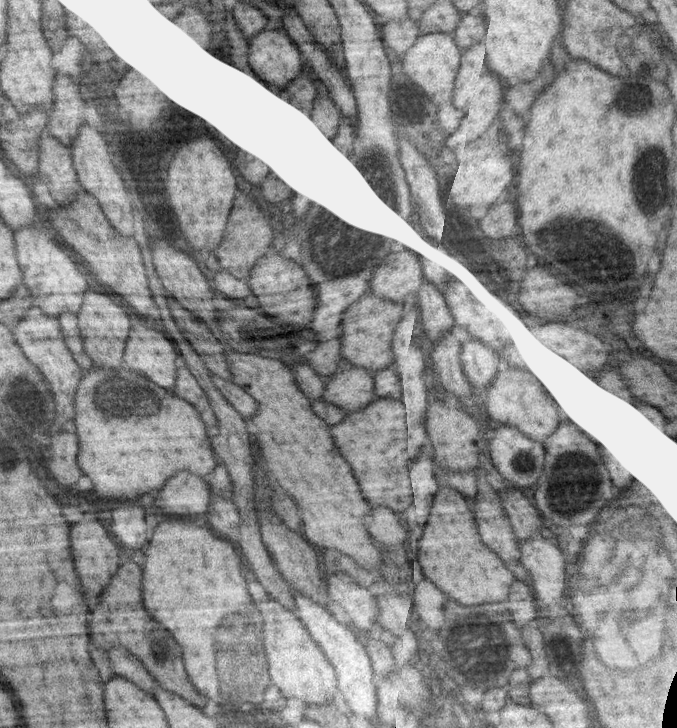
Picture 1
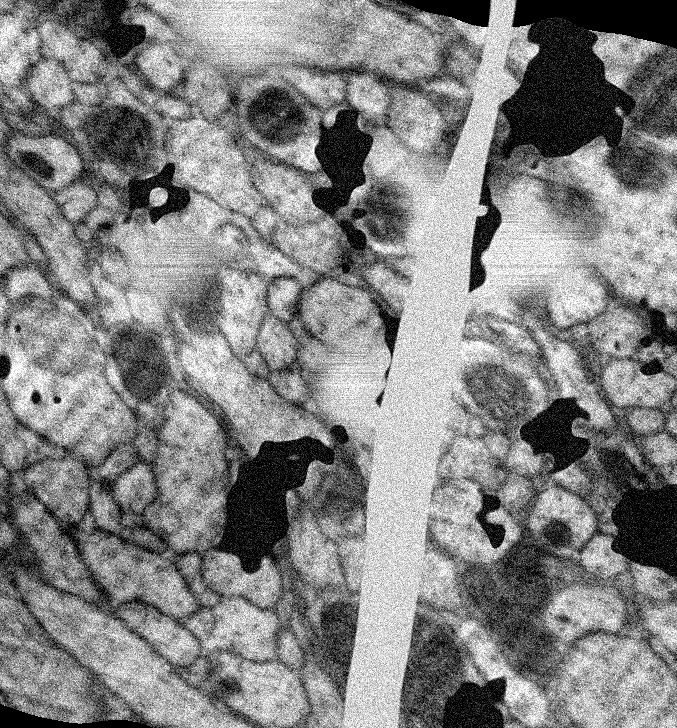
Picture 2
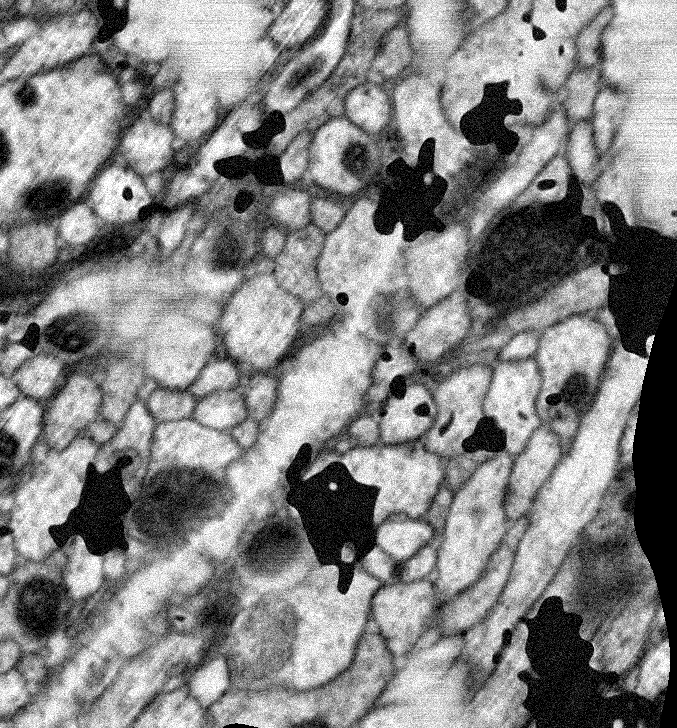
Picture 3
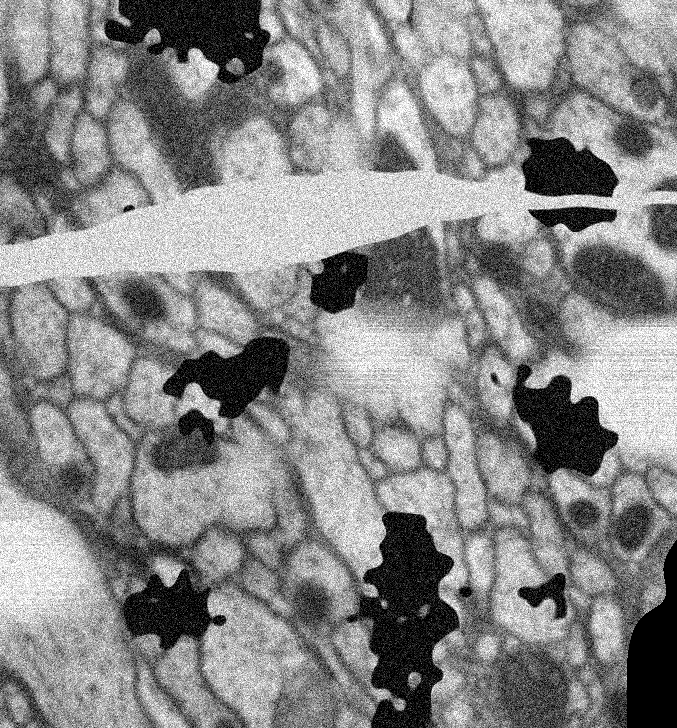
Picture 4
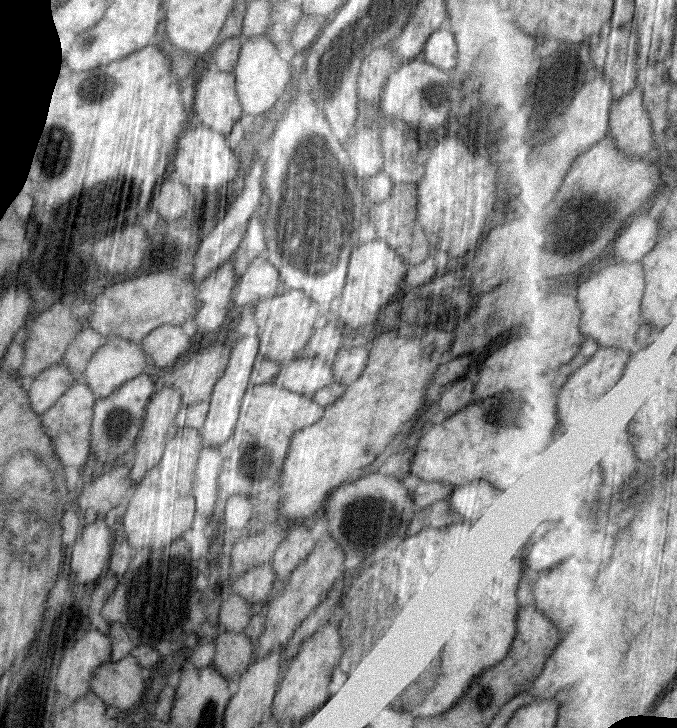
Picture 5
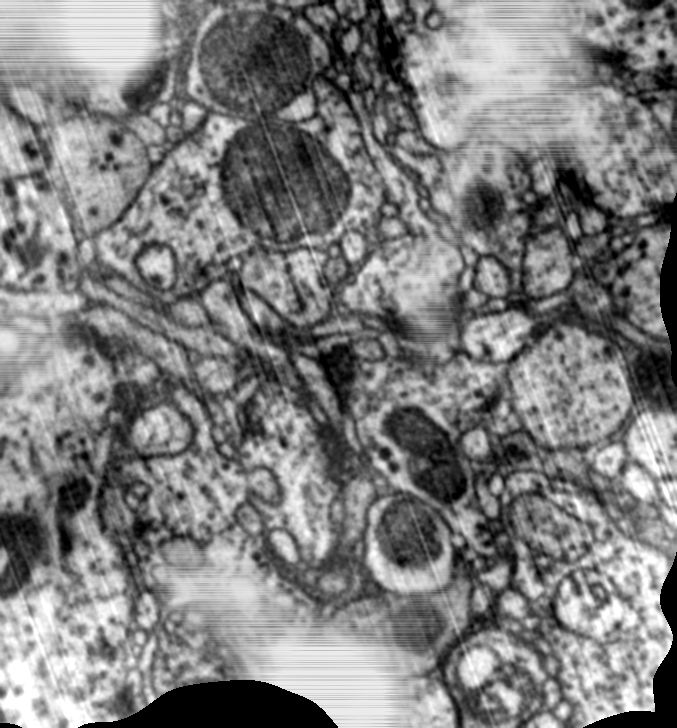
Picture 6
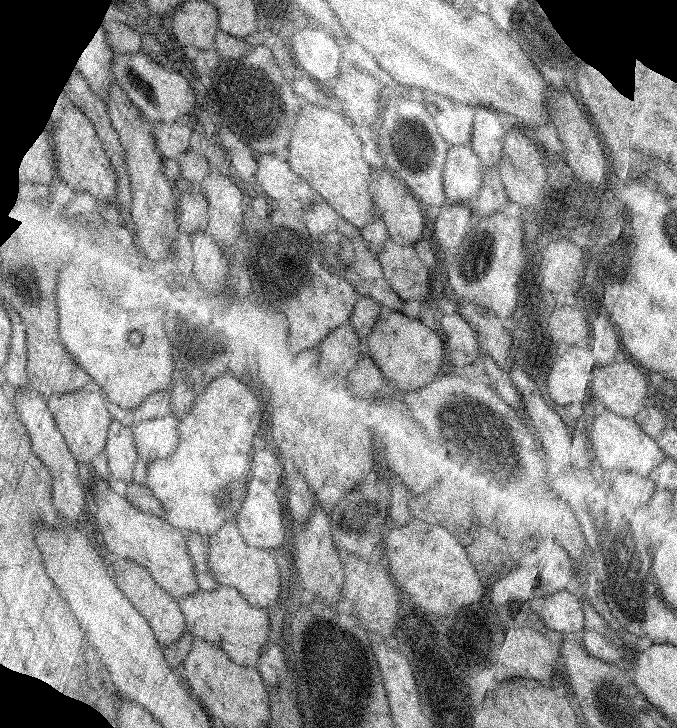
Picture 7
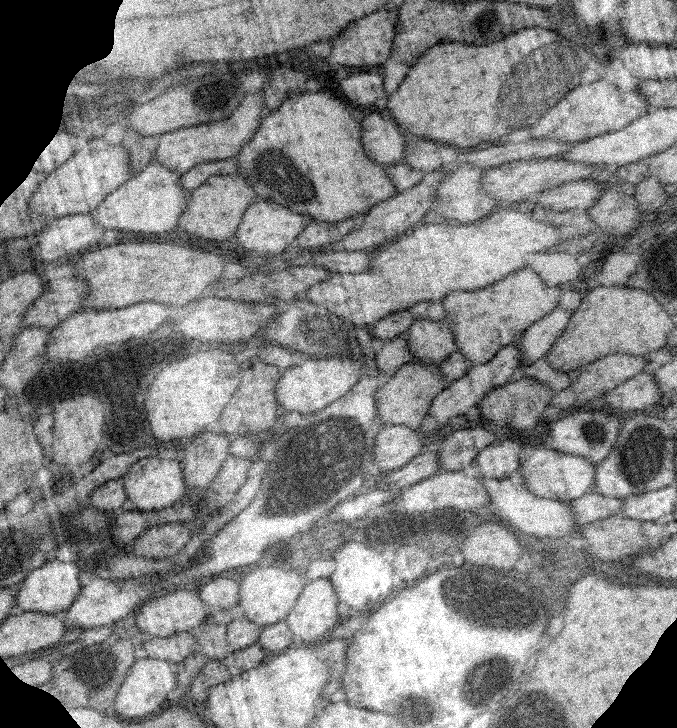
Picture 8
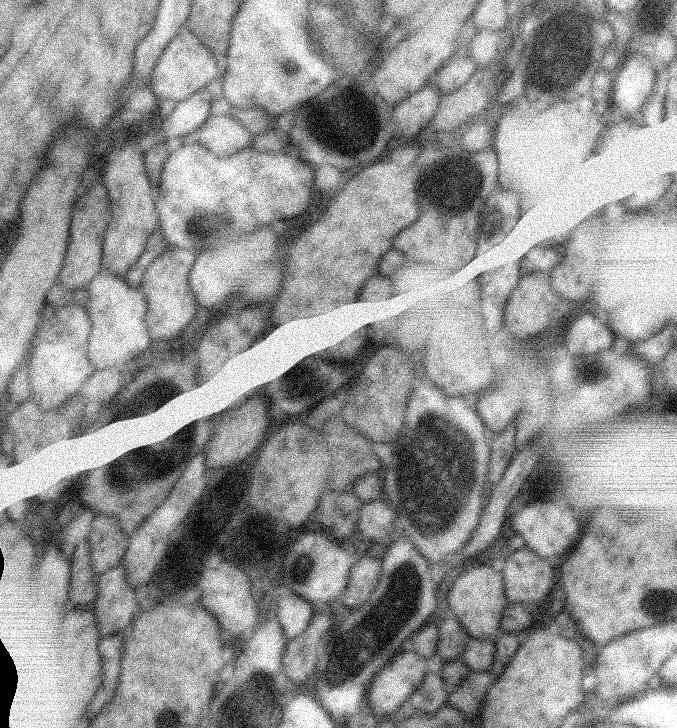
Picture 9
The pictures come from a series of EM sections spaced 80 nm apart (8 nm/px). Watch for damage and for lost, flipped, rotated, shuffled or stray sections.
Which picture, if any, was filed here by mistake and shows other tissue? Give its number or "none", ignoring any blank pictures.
6

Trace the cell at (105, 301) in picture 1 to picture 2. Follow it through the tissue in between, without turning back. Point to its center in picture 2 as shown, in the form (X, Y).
(228, 572)

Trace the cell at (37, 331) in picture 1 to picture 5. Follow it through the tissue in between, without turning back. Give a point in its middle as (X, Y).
(583, 397)

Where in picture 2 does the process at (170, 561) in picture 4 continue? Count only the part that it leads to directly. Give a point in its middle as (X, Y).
(107, 516)

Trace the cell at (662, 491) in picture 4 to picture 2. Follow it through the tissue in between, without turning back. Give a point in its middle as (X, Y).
(366, 95)

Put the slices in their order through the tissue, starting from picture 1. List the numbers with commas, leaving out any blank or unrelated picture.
1, 8, 4, 5, 9, 7, 2, 3

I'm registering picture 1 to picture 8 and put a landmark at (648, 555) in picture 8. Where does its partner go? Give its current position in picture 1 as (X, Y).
(672, 384)

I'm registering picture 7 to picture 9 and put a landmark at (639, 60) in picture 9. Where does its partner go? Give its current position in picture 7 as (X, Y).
(308, 38)

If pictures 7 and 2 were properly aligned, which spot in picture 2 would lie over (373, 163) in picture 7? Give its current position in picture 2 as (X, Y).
(244, 148)

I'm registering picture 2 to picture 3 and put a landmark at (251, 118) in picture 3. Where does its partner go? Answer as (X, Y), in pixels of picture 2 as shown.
(607, 438)

